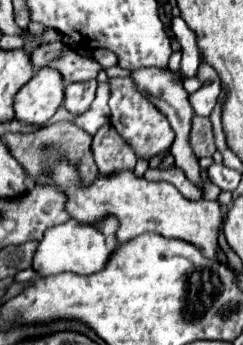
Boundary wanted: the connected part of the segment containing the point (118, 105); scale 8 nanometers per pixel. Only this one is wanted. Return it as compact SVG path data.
M116 77L110 80L112 86L112 96L110 96L110 110L112 110L112 126L118 130L118 134L122 136L122 140L126 144L130 144L130 148L134 150L134 154L138 158L150 160L166 150L170 150L172 140L174 140L174 132L168 124L168 120L162 116L162 112L158 108L154 108L148 97L140 93L135 84L132 84L130 77Z

